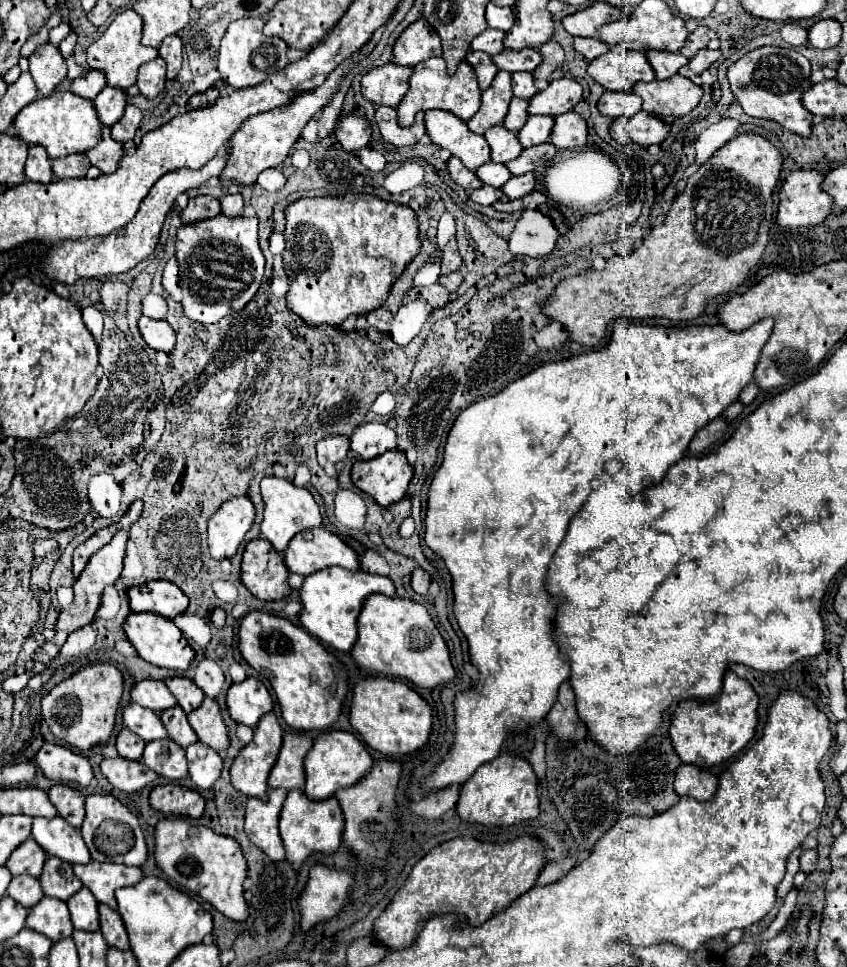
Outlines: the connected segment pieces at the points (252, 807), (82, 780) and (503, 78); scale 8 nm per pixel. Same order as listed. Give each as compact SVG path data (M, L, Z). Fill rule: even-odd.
M270 788L266 800L250 798L246 804L246 834L272 860L284 860L278 818L286 796L284 788Z
M46 742L36 754L36 762L44 776L56 782L76 782L80 786L88 786L94 778L88 758L68 746Z
M498 72L494 82L490 84L488 90L482 92L482 106L478 110L478 114L468 122L468 128L476 134L484 134L488 128L502 124L502 120L506 118L510 100L512 100L512 82L510 82L510 74L508 72Z

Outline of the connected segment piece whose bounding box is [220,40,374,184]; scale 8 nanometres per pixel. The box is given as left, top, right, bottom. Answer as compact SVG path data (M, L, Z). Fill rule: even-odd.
M368 40L364 48L360 48L358 52L354 52L344 64L340 64L336 70L332 70L330 76L326 78L326 82L322 86L318 86L318 88L314 88L310 92L302 92L302 94L294 96L292 104L278 106L278 108L274 108L270 112L256 114L256 116L248 118L240 126L240 130L230 138L230 158L226 162L224 172L220 174L220 178L224 178L224 180L236 180L240 184L252 184L252 182L256 182L256 178L258 178L258 174L262 170L280 166L288 158L292 146L296 144L296 140L300 138L300 132L312 120L312 116L316 112L320 112L324 106L330 104L330 100L332 100L332 96L334 96L334 92L336 92L336 88L338 88L338 84L340 84L340 80L342 80L342 76L346 72L346 68L352 62L356 62L364 52L368 52L372 48L372 44L374 42Z

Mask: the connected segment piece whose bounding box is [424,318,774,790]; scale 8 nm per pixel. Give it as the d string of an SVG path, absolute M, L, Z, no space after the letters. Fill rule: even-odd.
M764 318L742 332L730 332L724 326L688 326L688 328L662 328L662 326L642 326L632 324L626 320L618 320L614 326L614 334L608 346L584 352L560 362L550 362L528 376L508 384L502 392L490 398L482 398L480 402L468 406L460 416L456 418L448 440L444 448L444 460L440 470L434 474L430 492L428 492L428 512L426 512L426 532L424 540L426 544L444 558L450 574L452 574L452 590L454 590L454 614L458 620L460 630L468 638L470 644L470 660L480 672L480 684L474 686L468 692L456 694L454 708L456 708L456 740L452 750L446 754L444 762L436 768L434 774L430 774L424 780L424 788L446 788L450 784L464 784L480 764L496 758L500 754L502 742L510 732L522 732L528 726L542 720L558 696L558 686L570 676L570 664L566 662L566 656L560 652L560 646L554 638L554 618L558 612L560 600L548 592L546 576L550 574L552 558L556 558L556 548L566 536L566 530L570 526L570 520L574 514L582 508L582 504L588 500L590 492L594 488L600 488L608 478L616 480L616 490L622 490L628 496L636 496L640 490L648 490L662 482L664 474L670 466L674 466L680 458L684 458L684 452L692 440L692 436L704 428L710 420L722 414L726 406L738 400L740 390L752 380L752 372L756 368L756 362L760 358L760 350L766 344L766 340L772 334L772 318Z

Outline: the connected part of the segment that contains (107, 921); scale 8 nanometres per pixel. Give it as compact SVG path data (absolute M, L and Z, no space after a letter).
M104 904L98 906L98 912L100 912L100 930L102 930L108 946L118 948L118 950L130 950L128 934L126 934L126 928L124 928L120 914Z

